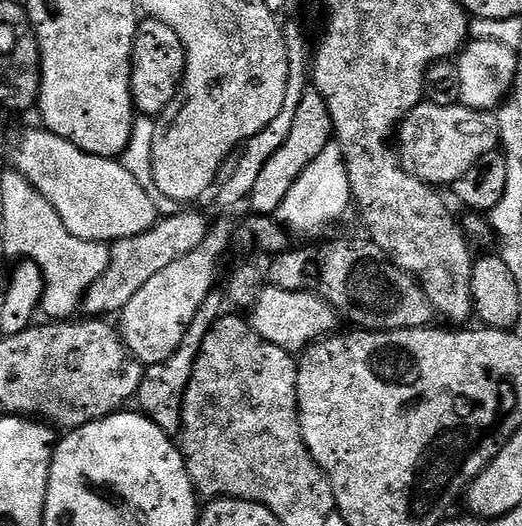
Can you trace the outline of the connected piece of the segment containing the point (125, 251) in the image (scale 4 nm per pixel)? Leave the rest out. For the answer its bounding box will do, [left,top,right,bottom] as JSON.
[81,209,211,317]

